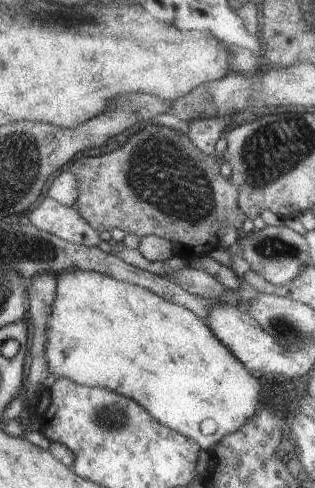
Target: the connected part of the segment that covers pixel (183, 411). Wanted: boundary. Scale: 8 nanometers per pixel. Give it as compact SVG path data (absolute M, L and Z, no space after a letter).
M78 269L77 271L59 273L56 277L57 291L51 306L51 313L45 322L47 341L44 349L44 358L47 362L49 374L55 376L56 379L67 378L79 385L100 387L125 397L130 396L130 400L132 398L138 400L138 404L141 404L151 413L159 423L182 433L193 441L197 441L205 451L216 446L224 436L236 432L260 411L258 409L258 404L260 404L260 384L258 384L258 380L248 372L247 366L242 361L239 361L235 354L218 340L218 337L211 331L204 318L199 317L191 309L167 301L165 298L158 296L157 293L150 292L147 288L125 283L96 271Z

